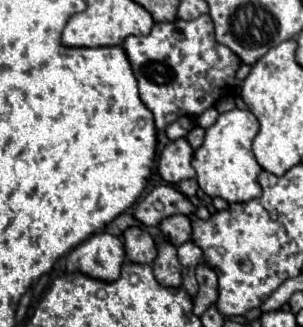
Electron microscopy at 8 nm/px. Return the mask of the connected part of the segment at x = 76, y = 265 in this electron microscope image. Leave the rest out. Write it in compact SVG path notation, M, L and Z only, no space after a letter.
M100 232L78 244L66 256L68 272L82 272L102 282L114 282L120 278L126 252L120 238Z

